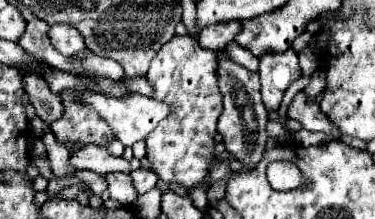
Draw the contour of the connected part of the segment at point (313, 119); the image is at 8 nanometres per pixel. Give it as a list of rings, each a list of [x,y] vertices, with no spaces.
[[[299,92],[293,98],[293,102],[291,102],[289,110],[287,110],[287,116],[297,120],[297,122],[301,122],[301,126],[305,130],[323,132],[323,134],[327,134],[327,136],[331,136],[335,140],[341,136],[339,130],[335,130],[335,126],[331,126],[331,120],[327,120],[325,114],[319,110],[319,104],[309,102],[303,92]]]

